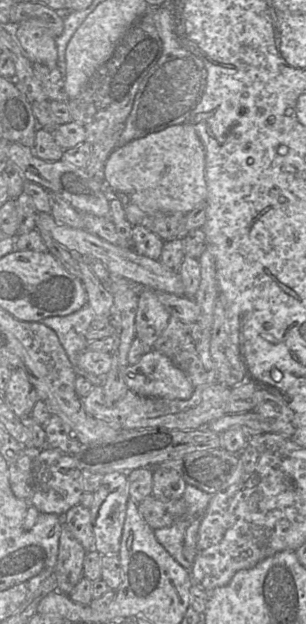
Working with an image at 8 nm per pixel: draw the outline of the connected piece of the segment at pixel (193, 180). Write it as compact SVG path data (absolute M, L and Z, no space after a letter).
M191 124L168 127L114 149L104 175L106 184L146 215L186 213L206 202L206 156Z

